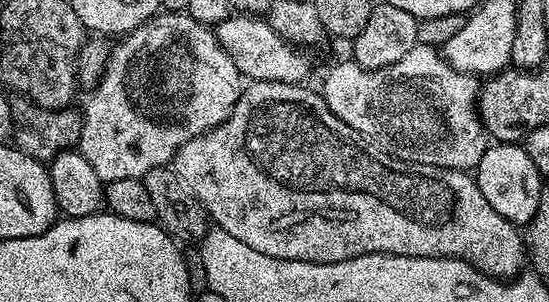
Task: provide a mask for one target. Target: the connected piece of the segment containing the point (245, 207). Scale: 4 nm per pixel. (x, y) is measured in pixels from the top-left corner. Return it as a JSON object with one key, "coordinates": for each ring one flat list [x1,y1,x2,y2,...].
{"coordinates":[[270,80,252,81,237,99,233,112,218,128,212,128,201,136,191,138,175,157,175,170,179,178,197,197,209,219,216,227,227,230,239,238,239,242,247,242,251,250,259,250,259,254,271,254,271,258,298,260,299,262,343,262,347,258,359,258,363,254,391,254,392,256,422,256,423,258,455,258,474,264,481,272,494,278,513,278,522,271,527,260,527,249,518,225,512,224,503,214,498,214,491,207,491,202,483,198,483,190,479,190,476,179,468,171,460,168,440,168,430,164,408,164,399,160,383,148,377,147,362,132,347,126,327,106,324,95,320,91,312,92,304,83,288,84,287,82,271,82]]}

